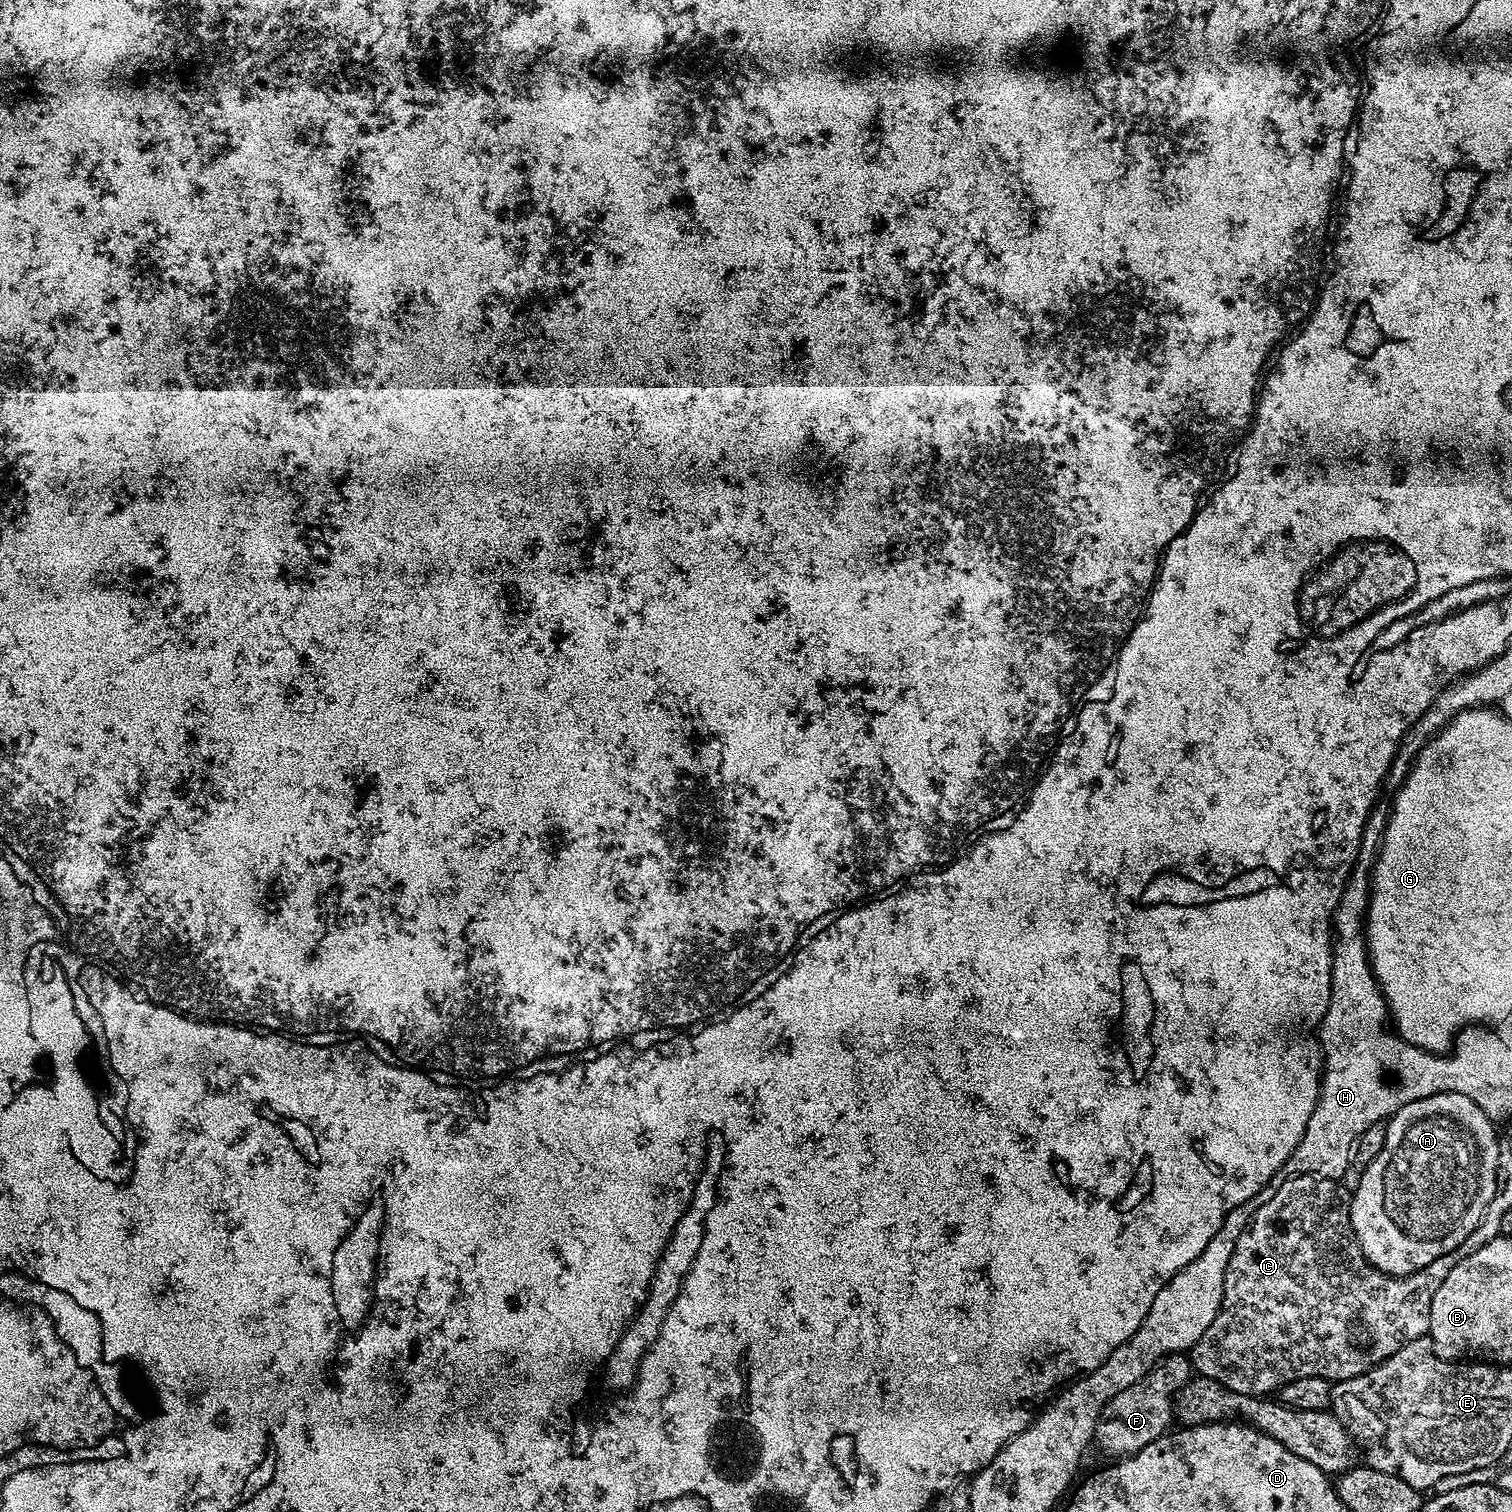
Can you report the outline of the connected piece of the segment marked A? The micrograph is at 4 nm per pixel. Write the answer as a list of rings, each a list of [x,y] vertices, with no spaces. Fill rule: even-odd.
[[[1453,1092],[1433,1094],[1421,1100],[1410,1102],[1406,1106],[1399,1108],[1387,1121],[1386,1138],[1384,1139],[1382,1150],[1378,1150],[1374,1162],[1367,1164],[1364,1168],[1364,1173],[1355,1181],[1356,1193],[1354,1191],[1351,1193],[1348,1206],[1348,1218],[1352,1226],[1352,1235],[1355,1236],[1362,1254],[1379,1272],[1384,1272],[1387,1276],[1409,1276],[1414,1274],[1418,1270],[1430,1266],[1430,1262],[1434,1262],[1434,1258],[1442,1258],[1442,1254],[1453,1252],[1480,1225],[1480,1220],[1483,1218],[1485,1210],[1490,1206],[1490,1198],[1494,1198],[1498,1187],[1496,1171],[1500,1165],[1502,1141],[1496,1137],[1495,1127],[1497,1128],[1497,1125],[1492,1117],[1487,1116],[1477,1104],[1470,1102],[1470,1098],[1466,1098],[1462,1094],[1454,1094]]]

